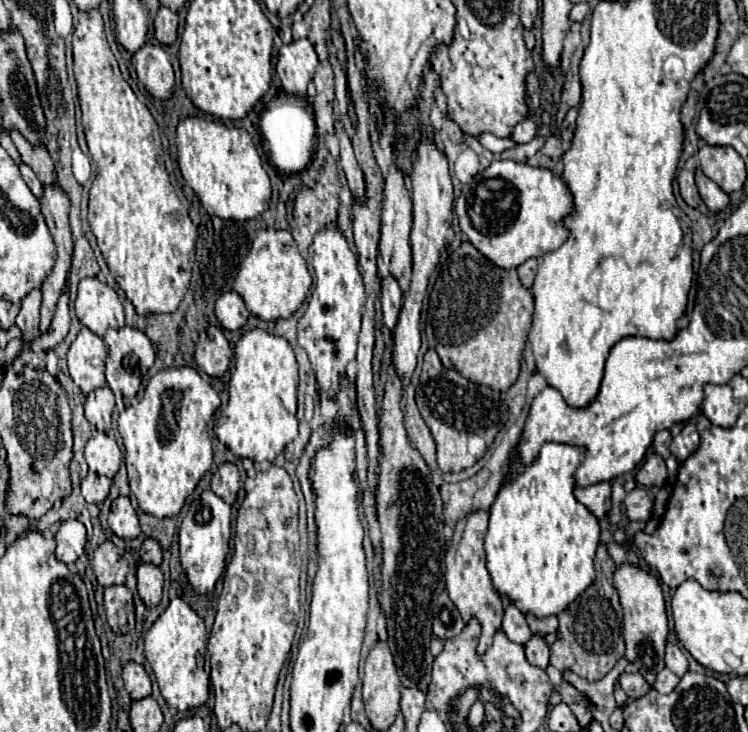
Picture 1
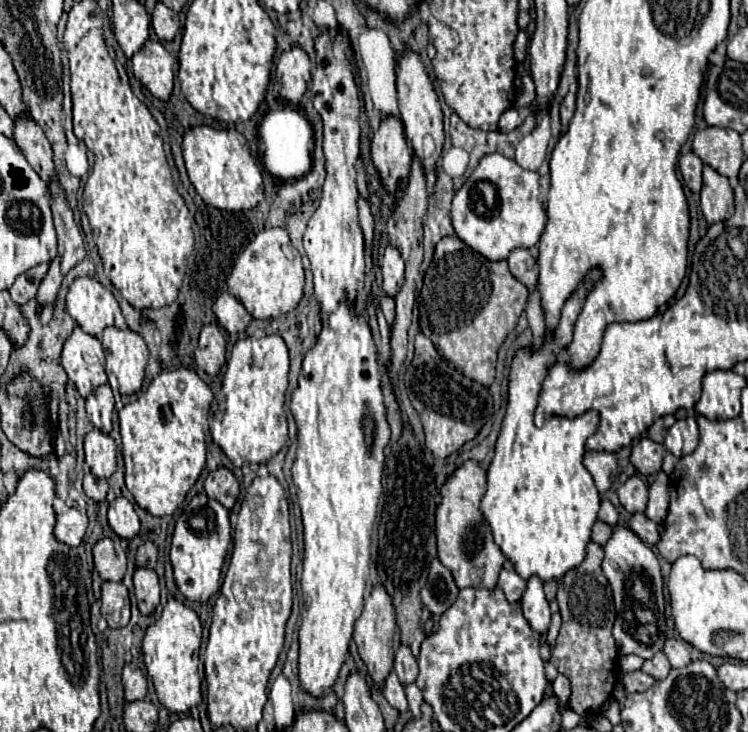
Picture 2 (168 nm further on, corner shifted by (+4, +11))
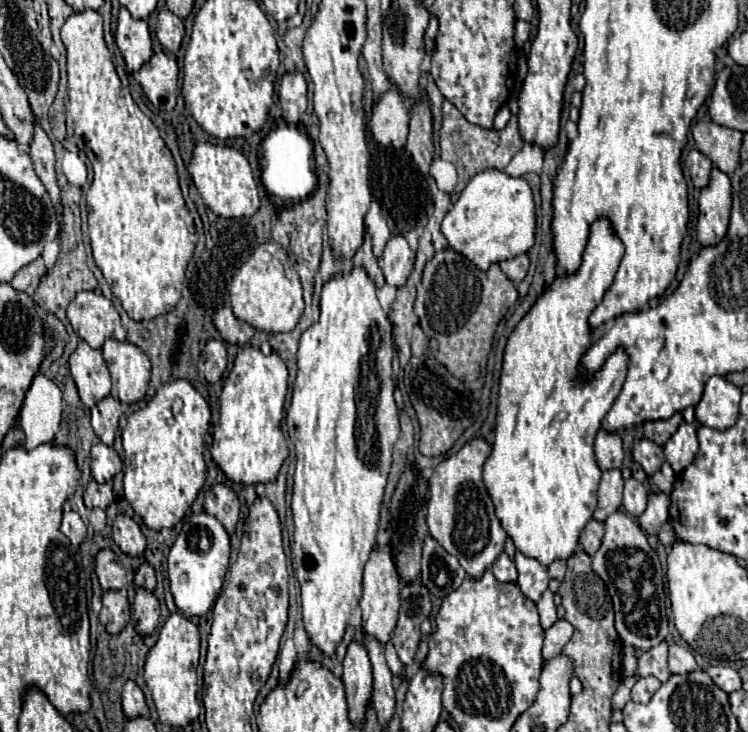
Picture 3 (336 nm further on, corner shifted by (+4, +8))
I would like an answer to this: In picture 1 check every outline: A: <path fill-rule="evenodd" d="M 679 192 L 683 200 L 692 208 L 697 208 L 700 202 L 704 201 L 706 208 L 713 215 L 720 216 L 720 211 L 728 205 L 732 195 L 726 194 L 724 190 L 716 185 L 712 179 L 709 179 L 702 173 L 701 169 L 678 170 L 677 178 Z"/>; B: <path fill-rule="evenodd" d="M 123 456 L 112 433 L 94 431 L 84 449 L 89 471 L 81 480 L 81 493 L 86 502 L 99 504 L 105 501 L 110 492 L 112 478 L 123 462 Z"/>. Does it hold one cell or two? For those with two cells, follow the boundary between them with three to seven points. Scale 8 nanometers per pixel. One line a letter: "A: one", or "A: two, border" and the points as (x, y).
A: two, border (695, 170), (694, 180), (701, 200)
B: two, border (88, 471), (104, 474), (111, 480)

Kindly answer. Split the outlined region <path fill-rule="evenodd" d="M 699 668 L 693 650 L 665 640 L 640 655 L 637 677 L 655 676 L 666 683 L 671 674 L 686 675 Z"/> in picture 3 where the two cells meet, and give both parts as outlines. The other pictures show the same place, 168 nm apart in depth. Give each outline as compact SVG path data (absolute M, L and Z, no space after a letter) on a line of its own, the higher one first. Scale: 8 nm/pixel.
M666 640L643 652L639 658L637 677L655 676L662 683L666 683L671 676L667 664L668 654L669 644Z
M675 642L669 643L667 664L671 674L679 675L686 675L700 668L697 660L695 660L693 650L689 647L676 644Z

